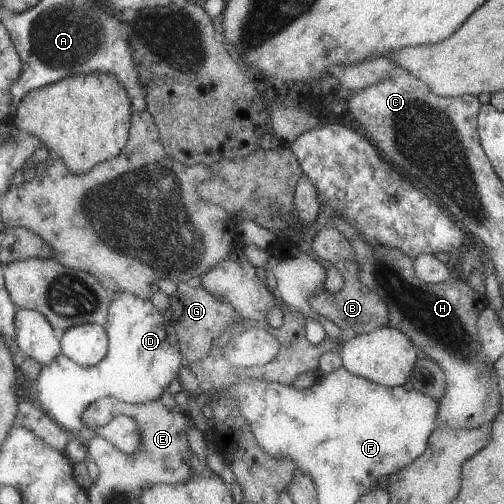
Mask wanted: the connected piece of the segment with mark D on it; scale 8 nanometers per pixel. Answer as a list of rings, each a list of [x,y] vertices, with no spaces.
[[[129,292],[115,293],[115,298],[107,306],[103,327],[107,334],[107,352],[97,364],[81,366],[59,353],[49,364],[40,366],[36,380],[20,378],[18,383],[51,420],[67,432],[74,433],[83,443],[100,436],[119,452],[135,454],[142,436],[135,416],[119,414],[105,426],[89,428],[82,422],[81,412],[103,397],[137,404],[159,399],[167,384],[177,378],[177,370],[182,366],[177,336],[161,310],[149,300]]]

